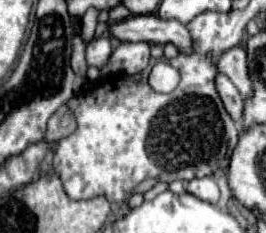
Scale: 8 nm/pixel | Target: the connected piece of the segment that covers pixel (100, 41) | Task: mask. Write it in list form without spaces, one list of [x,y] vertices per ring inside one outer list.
[[[93,38],[87,44],[87,64],[103,68],[111,56],[111,42],[109,38]]]

